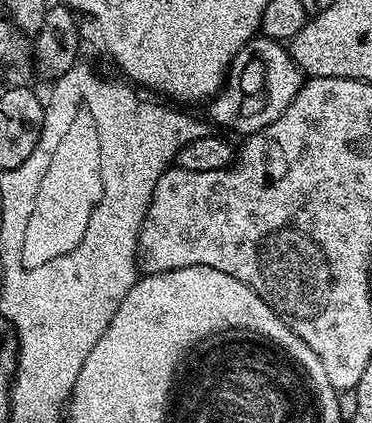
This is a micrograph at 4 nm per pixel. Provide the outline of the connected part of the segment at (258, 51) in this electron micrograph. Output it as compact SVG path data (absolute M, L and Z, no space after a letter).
M256 37L250 39L233 57L231 66L217 94L210 100L211 119L219 127L236 131L246 137L273 125L281 113L293 101L303 86L305 76L299 66L291 60L291 52L278 39Z

